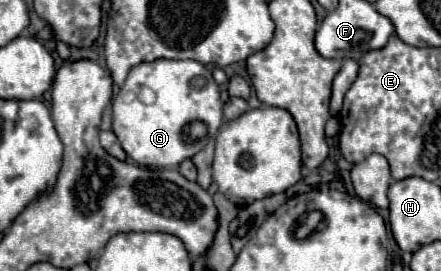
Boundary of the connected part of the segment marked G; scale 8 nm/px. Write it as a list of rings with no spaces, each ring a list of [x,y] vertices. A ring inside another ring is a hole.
[[[154,60],[130,70],[120,96],[112,102],[112,130],[124,152],[140,166],[176,168],[182,160],[192,158],[214,138],[222,126],[220,90],[210,70],[196,60]],[[140,90],[152,90],[152,102],[138,98]],[[134,92],[134,98],[124,94]]]

